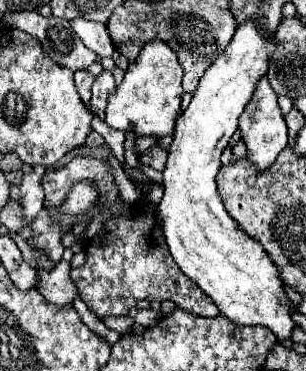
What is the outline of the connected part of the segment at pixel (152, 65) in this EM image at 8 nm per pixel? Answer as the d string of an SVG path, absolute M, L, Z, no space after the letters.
M149 40L135 62L125 70L123 82L107 98L105 122L117 130L133 130L137 136L169 136L175 126L177 112L181 108L181 76L183 70L177 60L177 52L161 40Z

